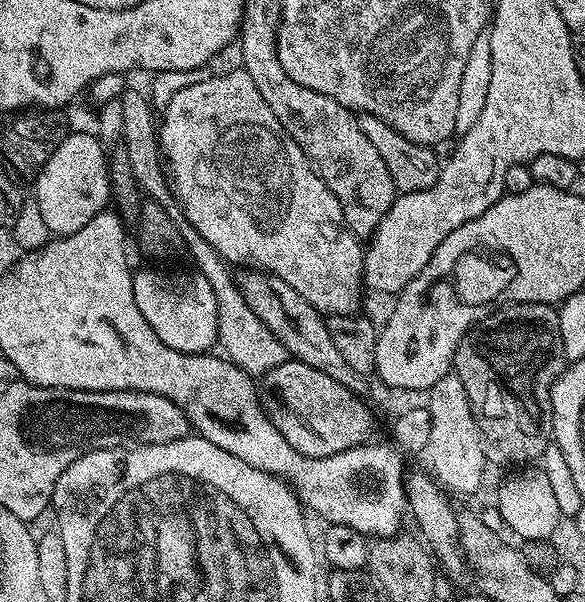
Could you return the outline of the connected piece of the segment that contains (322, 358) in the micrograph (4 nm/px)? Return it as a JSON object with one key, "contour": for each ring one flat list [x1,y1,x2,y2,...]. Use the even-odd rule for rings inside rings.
{"contour":[[253,268,247,270,243,276,240,275,238,286,255,316,271,329,272,335,283,344,284,350,294,361,308,364,311,368,326,373,331,380,343,384,343,388,353,394,368,395,370,379,364,374,357,374,351,364,340,355,340,351,332,343,331,334,326,330,324,315,295,291,291,284,287,284,282,277]]}

